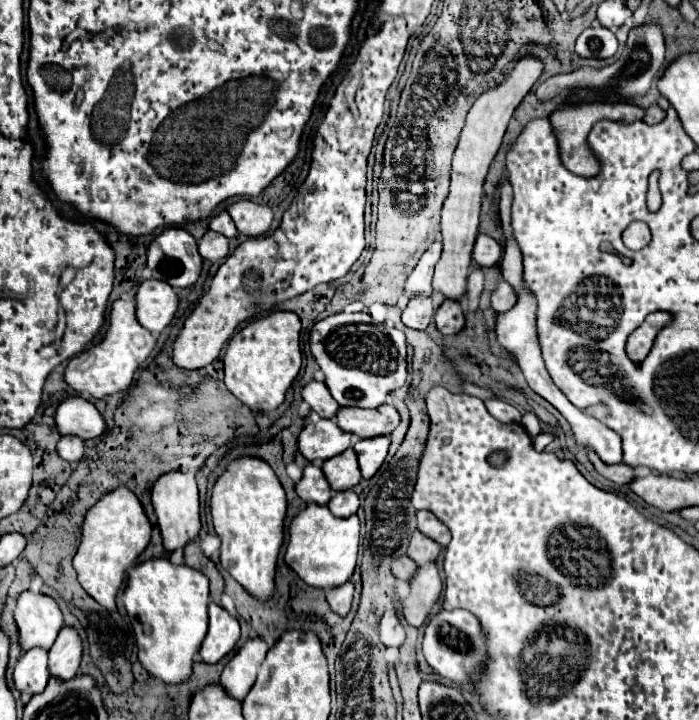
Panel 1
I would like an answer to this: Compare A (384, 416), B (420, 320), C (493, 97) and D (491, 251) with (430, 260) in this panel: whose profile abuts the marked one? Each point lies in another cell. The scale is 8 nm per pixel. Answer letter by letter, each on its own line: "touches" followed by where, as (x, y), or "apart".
A: apart
B: touches (418, 296)
C: touches (435, 264)
D: apart

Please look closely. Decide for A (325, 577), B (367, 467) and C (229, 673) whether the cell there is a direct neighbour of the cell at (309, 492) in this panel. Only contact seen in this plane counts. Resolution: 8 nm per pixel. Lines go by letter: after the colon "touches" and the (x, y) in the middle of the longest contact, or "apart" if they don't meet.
A: touches (316, 503)
B: apart
C: apart

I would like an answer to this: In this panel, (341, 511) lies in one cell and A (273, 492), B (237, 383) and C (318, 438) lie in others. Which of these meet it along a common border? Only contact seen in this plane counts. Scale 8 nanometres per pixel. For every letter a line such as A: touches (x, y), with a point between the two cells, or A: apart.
A: apart
B: apart
C: apart

